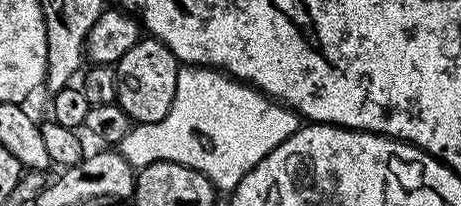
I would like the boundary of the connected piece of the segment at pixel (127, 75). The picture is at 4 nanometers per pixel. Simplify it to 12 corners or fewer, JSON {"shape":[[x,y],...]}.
{"shape":[[140,38],[121,57],[115,102],[132,124],[173,105],[179,58]]}

